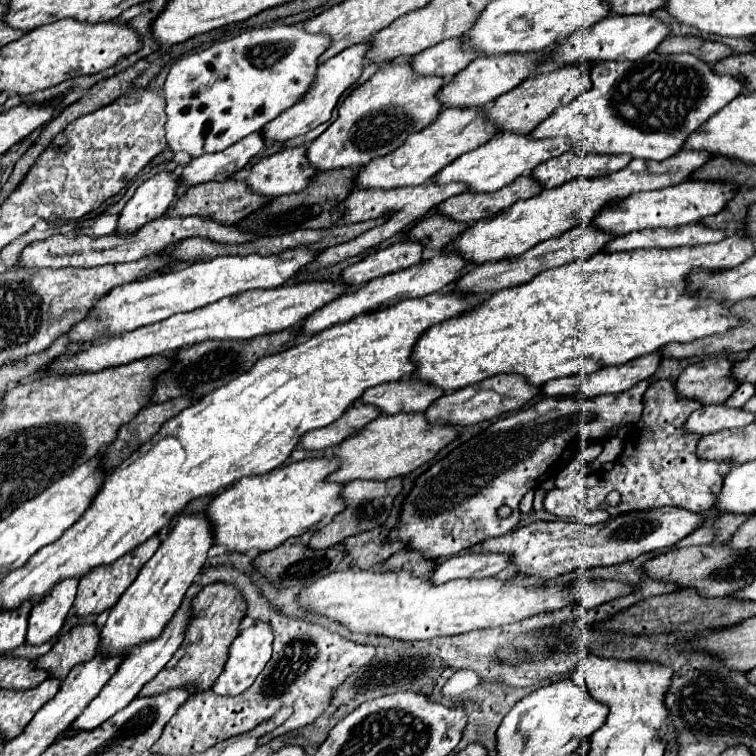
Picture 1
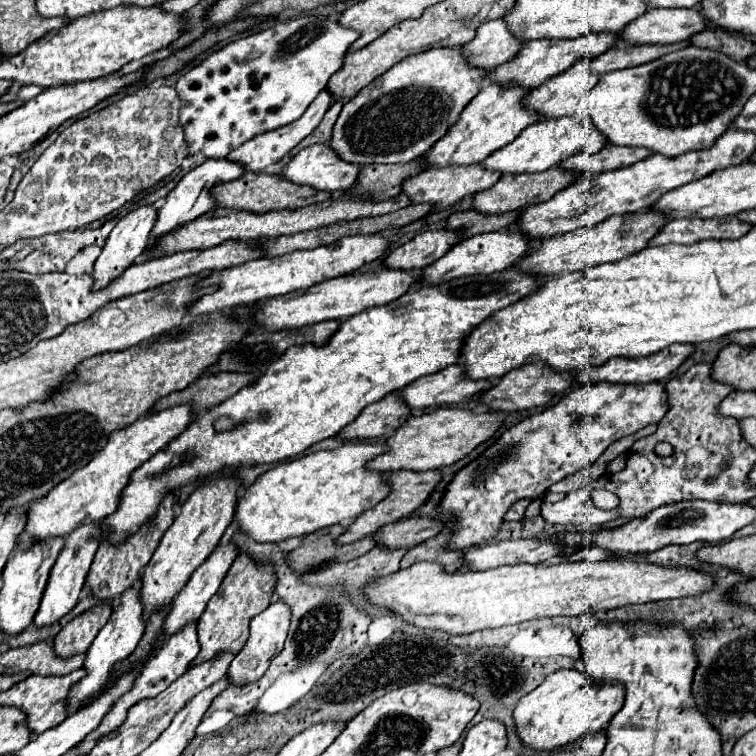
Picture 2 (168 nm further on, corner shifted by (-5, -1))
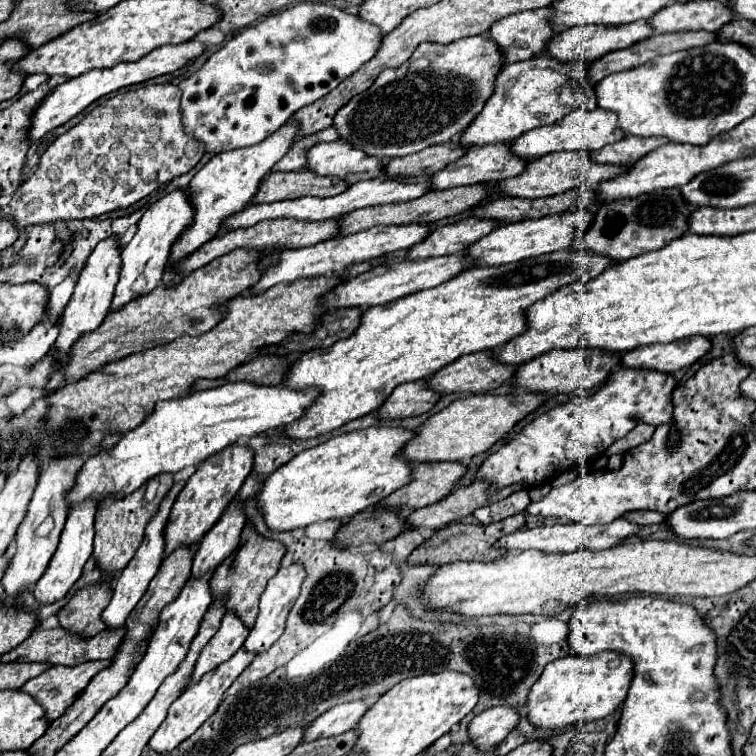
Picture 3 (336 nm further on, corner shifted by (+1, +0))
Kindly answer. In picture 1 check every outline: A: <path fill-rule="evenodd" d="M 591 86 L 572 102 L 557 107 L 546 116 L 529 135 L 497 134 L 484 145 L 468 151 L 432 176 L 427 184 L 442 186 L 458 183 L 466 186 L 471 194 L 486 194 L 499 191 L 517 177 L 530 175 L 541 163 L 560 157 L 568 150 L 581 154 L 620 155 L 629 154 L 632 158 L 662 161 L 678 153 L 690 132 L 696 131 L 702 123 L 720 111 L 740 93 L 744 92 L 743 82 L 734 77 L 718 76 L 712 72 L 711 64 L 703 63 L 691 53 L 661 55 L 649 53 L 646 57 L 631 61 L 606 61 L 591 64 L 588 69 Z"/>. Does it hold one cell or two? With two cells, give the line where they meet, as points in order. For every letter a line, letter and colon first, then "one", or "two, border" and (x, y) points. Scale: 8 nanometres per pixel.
A: two, border (529, 134), (532, 138), (566, 138), (571, 149)

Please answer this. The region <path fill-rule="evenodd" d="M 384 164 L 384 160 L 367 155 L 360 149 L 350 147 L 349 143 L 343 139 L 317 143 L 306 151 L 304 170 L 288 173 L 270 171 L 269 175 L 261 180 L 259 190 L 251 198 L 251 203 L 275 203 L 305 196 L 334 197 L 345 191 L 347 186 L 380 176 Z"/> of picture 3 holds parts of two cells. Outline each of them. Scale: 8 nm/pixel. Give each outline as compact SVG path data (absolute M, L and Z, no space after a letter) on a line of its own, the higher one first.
M338 139L317 143L306 151L304 170L323 177L337 177L350 186L380 176L384 164L384 160L367 155Z
M270 171L251 198L252 204L267 204L298 199L305 196L334 197L347 189L342 179L315 175L312 171Z

